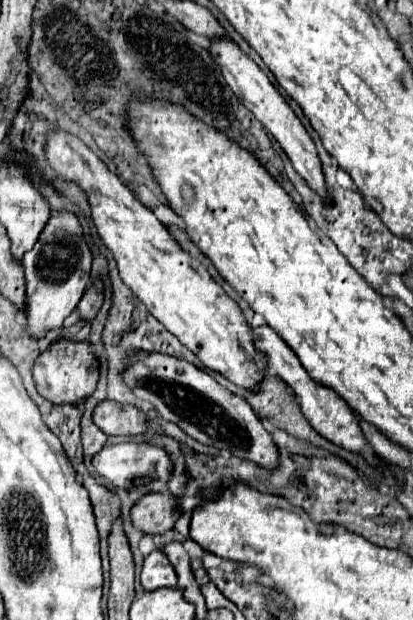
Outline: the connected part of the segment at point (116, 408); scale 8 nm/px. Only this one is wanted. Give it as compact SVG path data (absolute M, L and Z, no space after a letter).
M108 399L94 409L94 423L106 435L136 435L146 431L146 417L140 409Z

